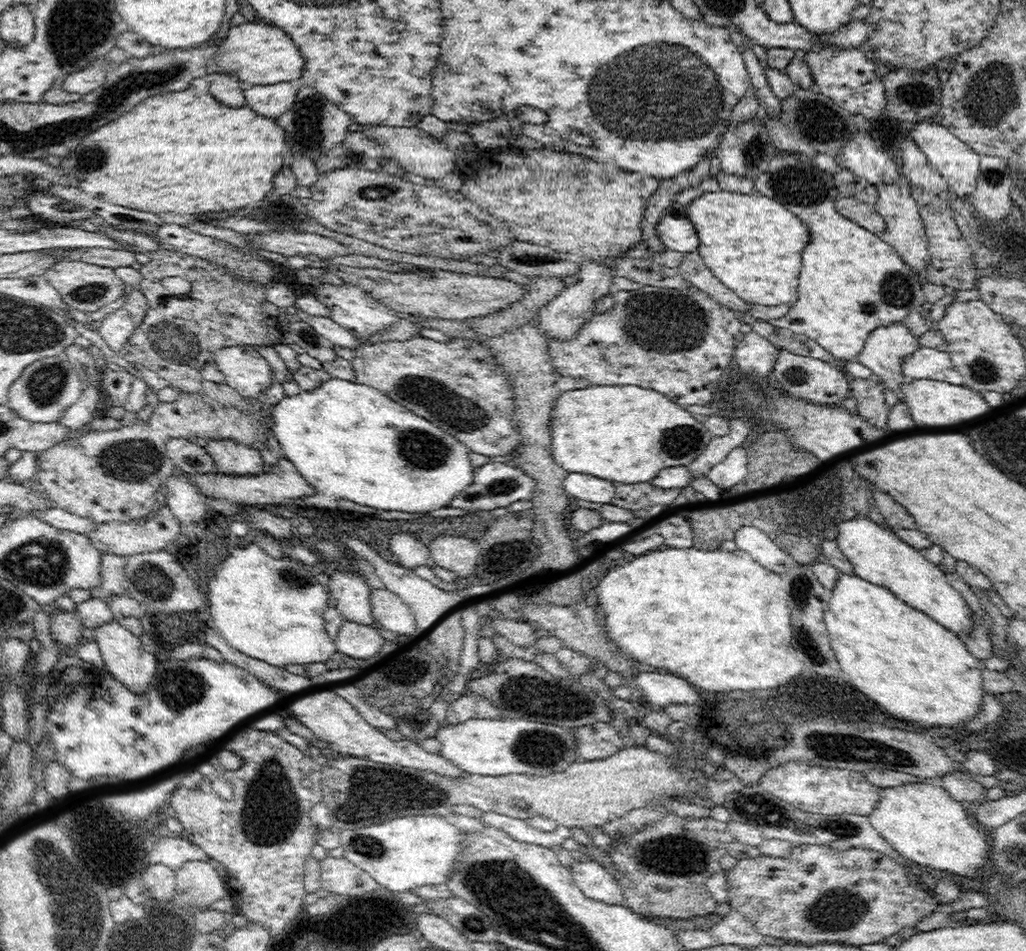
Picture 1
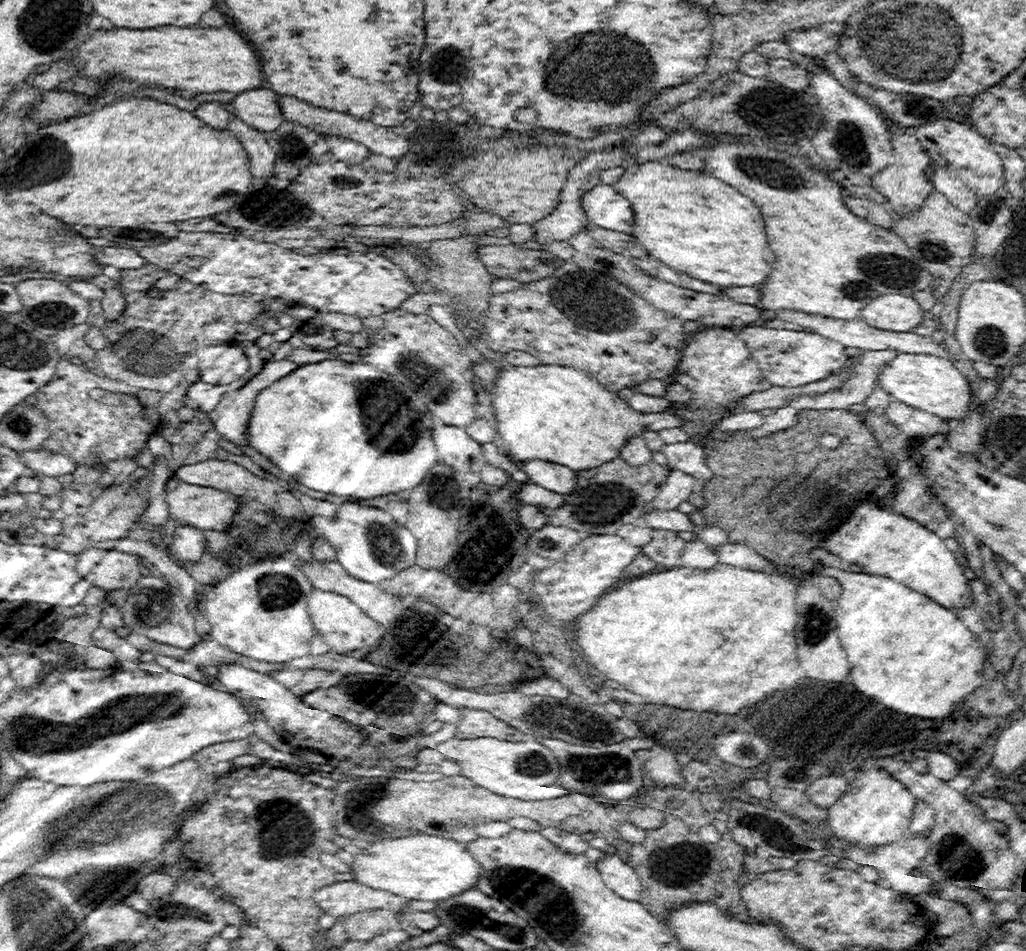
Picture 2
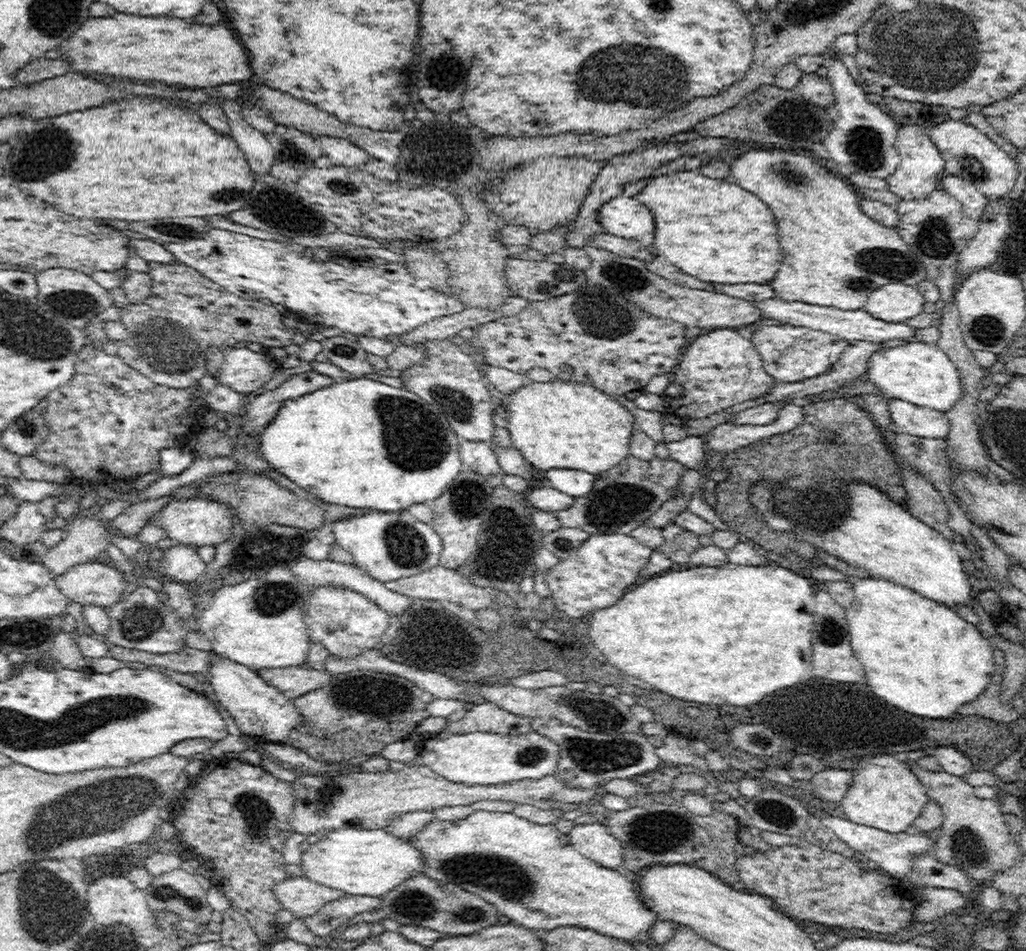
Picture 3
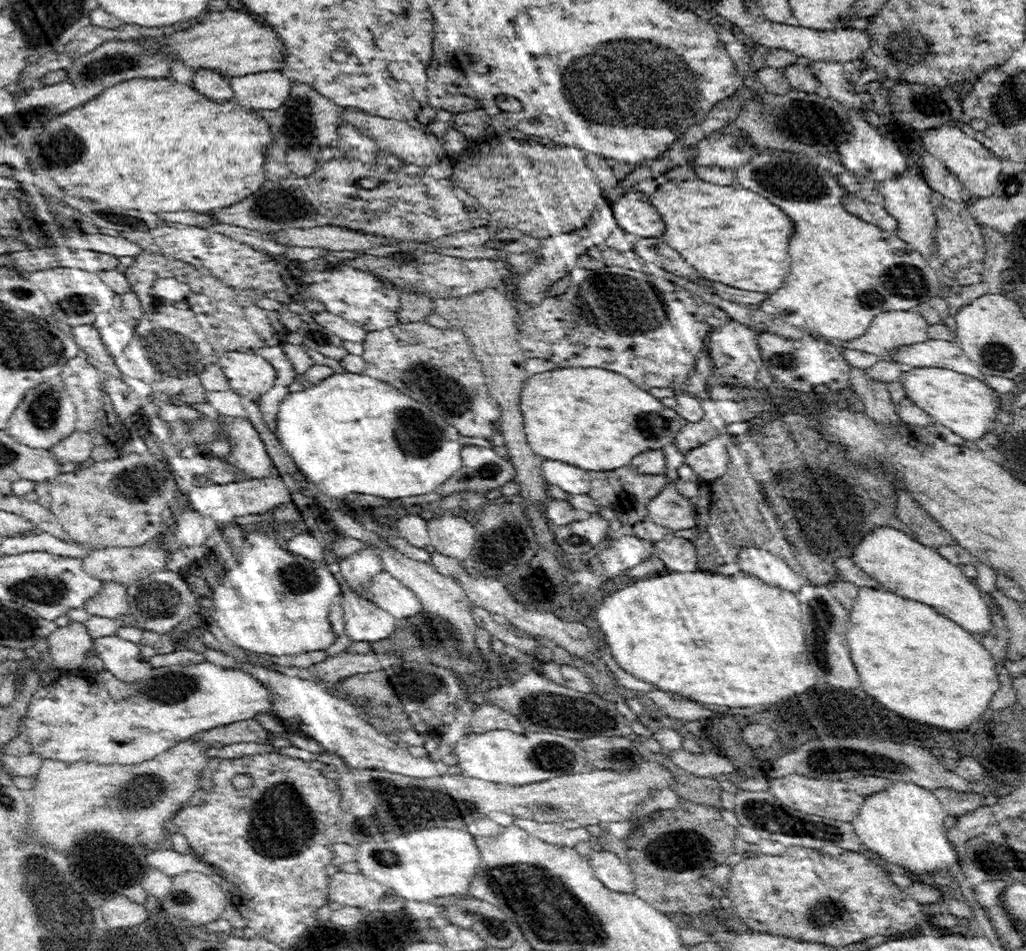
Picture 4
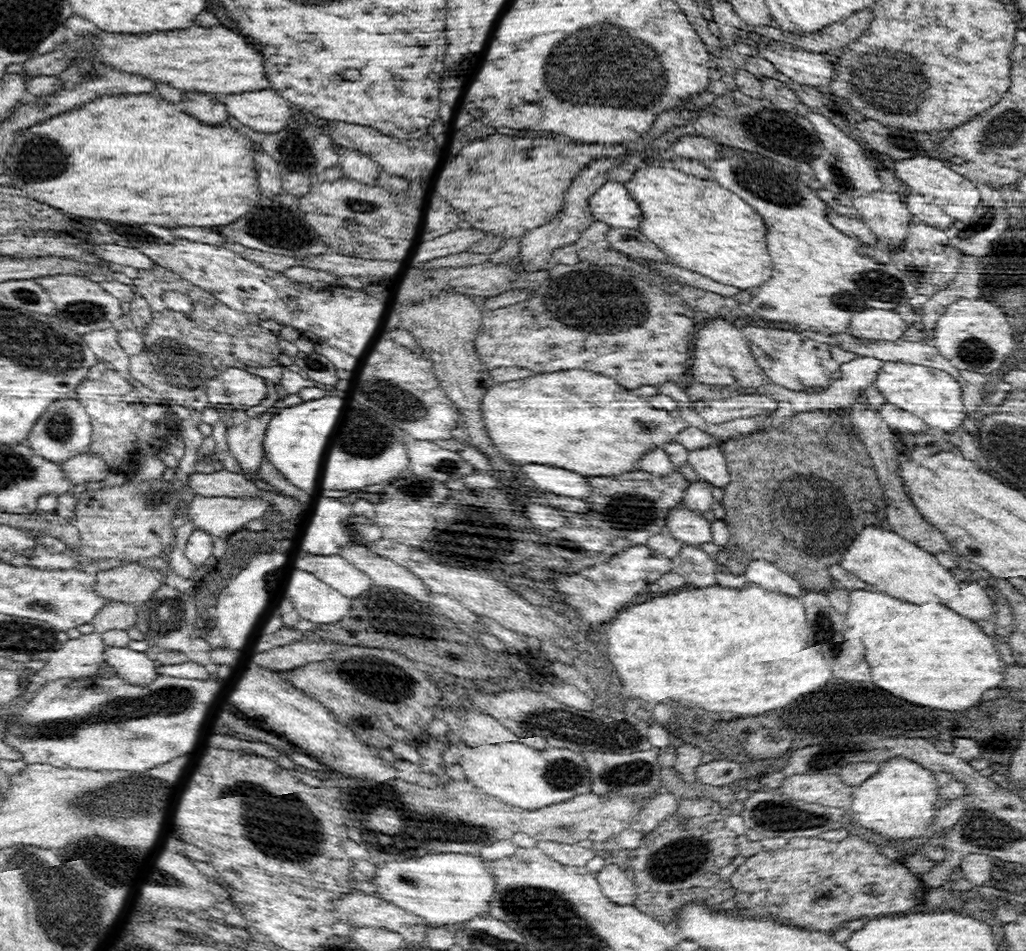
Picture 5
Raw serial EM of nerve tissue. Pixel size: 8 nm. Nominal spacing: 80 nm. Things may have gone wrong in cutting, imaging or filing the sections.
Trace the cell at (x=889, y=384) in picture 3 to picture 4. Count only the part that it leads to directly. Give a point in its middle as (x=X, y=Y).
(x=965, y=405)

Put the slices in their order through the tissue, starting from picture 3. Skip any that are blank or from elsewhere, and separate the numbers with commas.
3, 2, 5, 4, 1

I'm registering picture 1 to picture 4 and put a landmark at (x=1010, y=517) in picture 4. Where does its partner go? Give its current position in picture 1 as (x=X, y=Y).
(x=974, y=500)

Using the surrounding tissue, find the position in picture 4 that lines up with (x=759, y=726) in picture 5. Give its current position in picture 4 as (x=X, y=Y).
(x=743, y=721)

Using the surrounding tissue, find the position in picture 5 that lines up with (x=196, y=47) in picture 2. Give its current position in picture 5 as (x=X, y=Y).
(x=183, y=47)

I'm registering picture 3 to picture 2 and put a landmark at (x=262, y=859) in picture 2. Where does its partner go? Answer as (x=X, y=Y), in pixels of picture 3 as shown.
(x=241, y=851)

